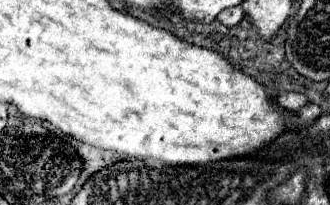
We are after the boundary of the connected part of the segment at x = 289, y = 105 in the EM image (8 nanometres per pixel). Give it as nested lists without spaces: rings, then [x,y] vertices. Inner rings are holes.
[[[280,93],[280,97],[278,97],[276,103],[278,103],[278,107],[282,107],[282,109],[292,109],[292,111],[296,111],[296,109],[308,105],[308,99],[306,99],[306,95],[302,95],[302,93]]]

